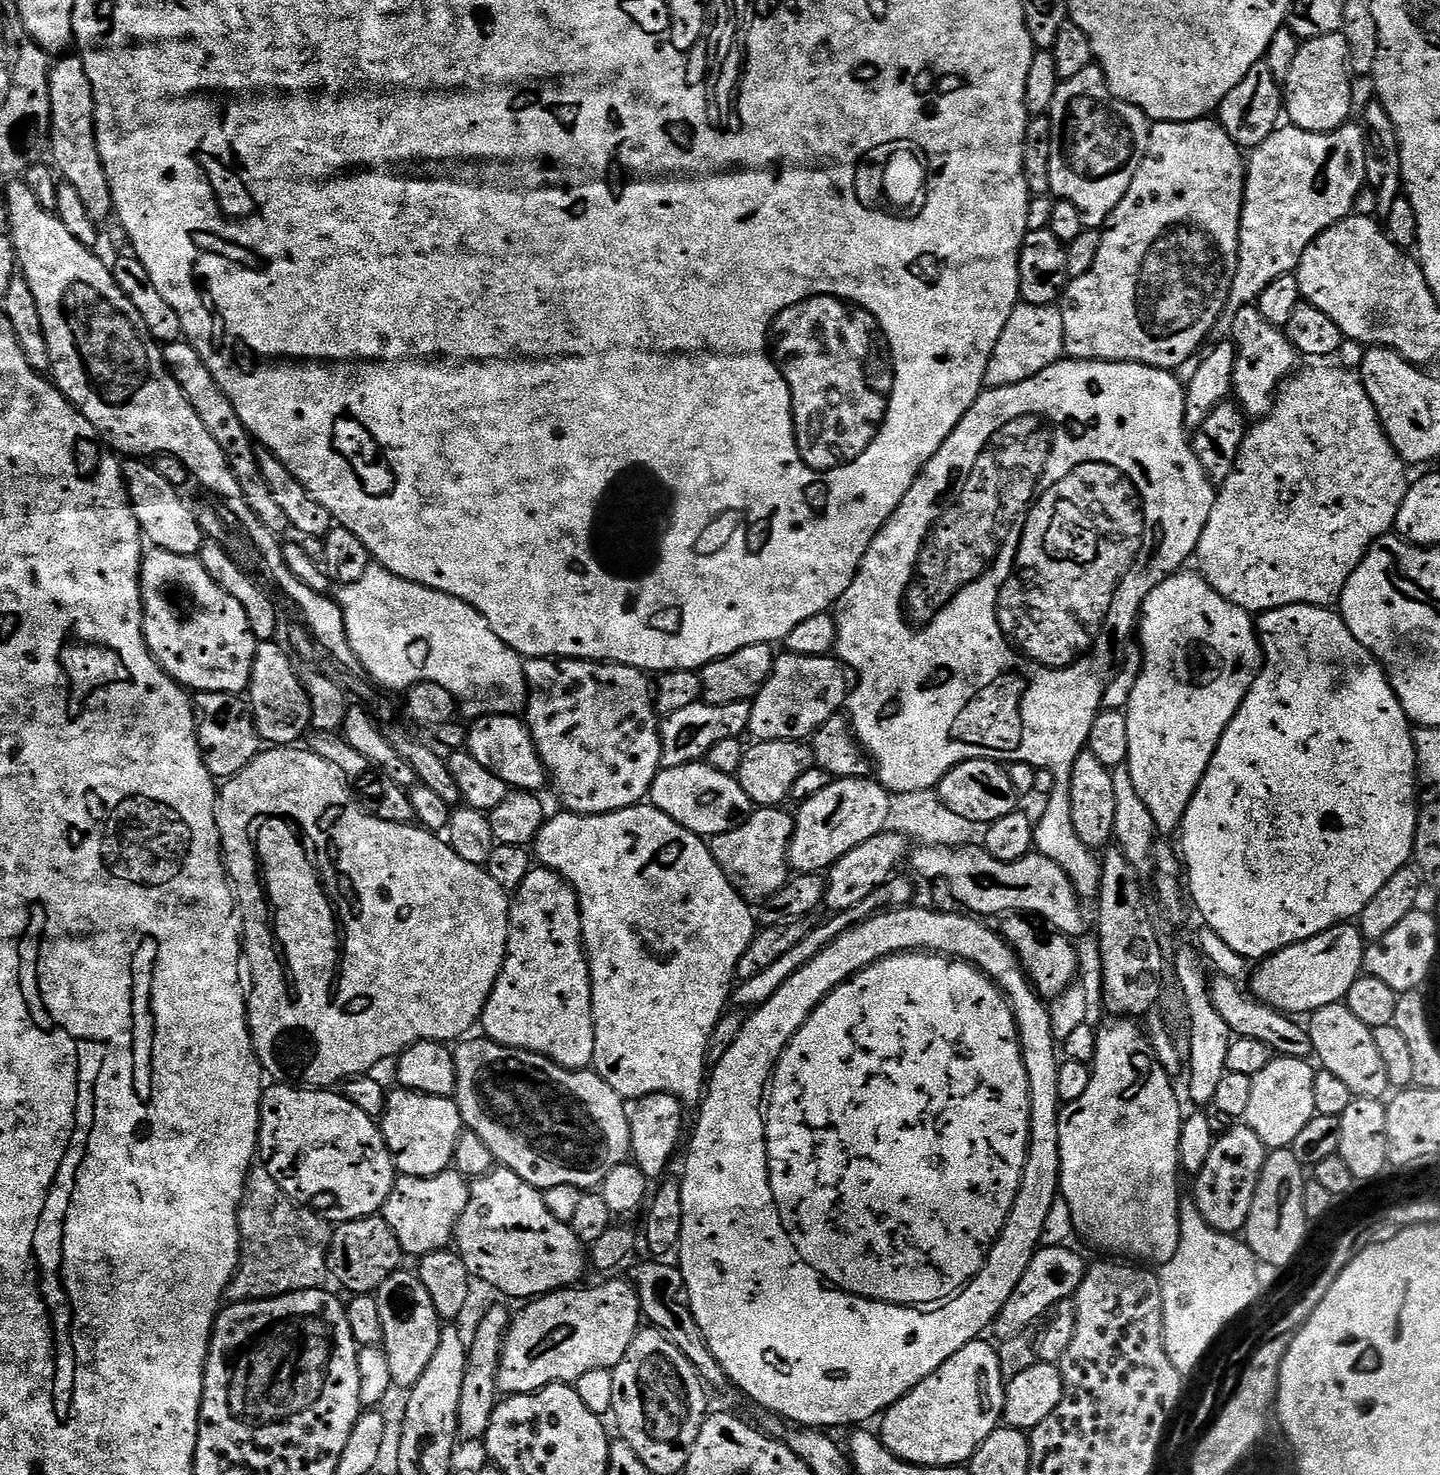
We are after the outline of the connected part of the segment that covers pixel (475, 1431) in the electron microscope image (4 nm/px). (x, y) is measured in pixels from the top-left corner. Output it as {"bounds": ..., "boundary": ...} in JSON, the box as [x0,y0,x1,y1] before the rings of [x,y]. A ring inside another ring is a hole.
{"bounds":[458,1302,510,1441],"boundary":[[[497,1302],[490,1310],[486,1310],[486,1318],[478,1325],[474,1334],[474,1342],[468,1345],[468,1369],[462,1382],[460,1401],[458,1402],[458,1426],[463,1439],[483,1441],[486,1430],[490,1426],[492,1411],[498,1403],[496,1375],[500,1369],[500,1349],[504,1347],[504,1335],[508,1333],[510,1312]]]}

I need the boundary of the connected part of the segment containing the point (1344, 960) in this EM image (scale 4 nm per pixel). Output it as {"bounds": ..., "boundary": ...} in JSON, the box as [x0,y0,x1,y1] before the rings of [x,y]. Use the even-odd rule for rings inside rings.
{"bounds":[1251,922,1366,1014],"boundary":[[[1345,922],[1335,924],[1330,930],[1322,934],[1314,934],[1314,938],[1306,938],[1289,948],[1278,950],[1272,956],[1265,956],[1255,965],[1256,973],[1252,976],[1251,995],[1257,1000],[1263,1000],[1272,1008],[1285,1014],[1311,1014],[1322,1006],[1338,1004],[1348,999],[1350,986],[1364,972],[1364,950],[1366,941],[1355,923]]]}

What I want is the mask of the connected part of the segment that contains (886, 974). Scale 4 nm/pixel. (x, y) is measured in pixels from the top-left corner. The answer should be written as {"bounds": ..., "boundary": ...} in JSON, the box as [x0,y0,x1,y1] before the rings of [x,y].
{"bounds":[764,952,1030,1306],"boundary":[[[898,952],[895,956],[886,956],[877,964],[864,968],[856,976],[851,976],[845,984],[838,986],[819,1006],[812,1011],[810,1018],[794,1034],[794,1038],[786,1046],[776,1063],[776,1070],[770,1081],[770,1091],[766,1096],[766,1119],[764,1121],[764,1141],[768,1143],[768,1185],[774,1194],[774,1202],[778,1214],[782,1218],[782,1226],[786,1234],[794,1242],[798,1254],[829,1285],[835,1286],[854,1296],[865,1296],[868,1300],[881,1300],[883,1304],[903,1304],[905,1306],[936,1306],[945,1300],[952,1299],[957,1292],[979,1274],[986,1258],[990,1254],[992,1244],[1004,1229],[1006,1218],[1014,1206],[1014,1198],[1022,1182],[1022,1170],[1028,1157],[1028,1135],[1030,1134],[1030,1078],[1026,1074],[1026,1066],[1022,1058],[1020,1032],[1016,1029],[1016,1019],[1012,1008],[1008,1005],[1000,987],[986,973],[969,964],[967,960],[957,960],[954,956],[944,956],[935,952]]]}

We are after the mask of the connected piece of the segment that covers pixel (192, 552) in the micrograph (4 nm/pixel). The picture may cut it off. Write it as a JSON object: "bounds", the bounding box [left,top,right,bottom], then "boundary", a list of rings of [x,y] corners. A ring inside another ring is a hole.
{"bounds":[123,458,205,557],"boundary":[[[132,458],[123,463],[124,481],[128,485],[128,497],[135,510],[143,537],[153,547],[169,550],[174,554],[197,557],[205,542],[205,534],[198,526],[195,509],[188,506],[172,483],[158,474],[147,461]]]}

